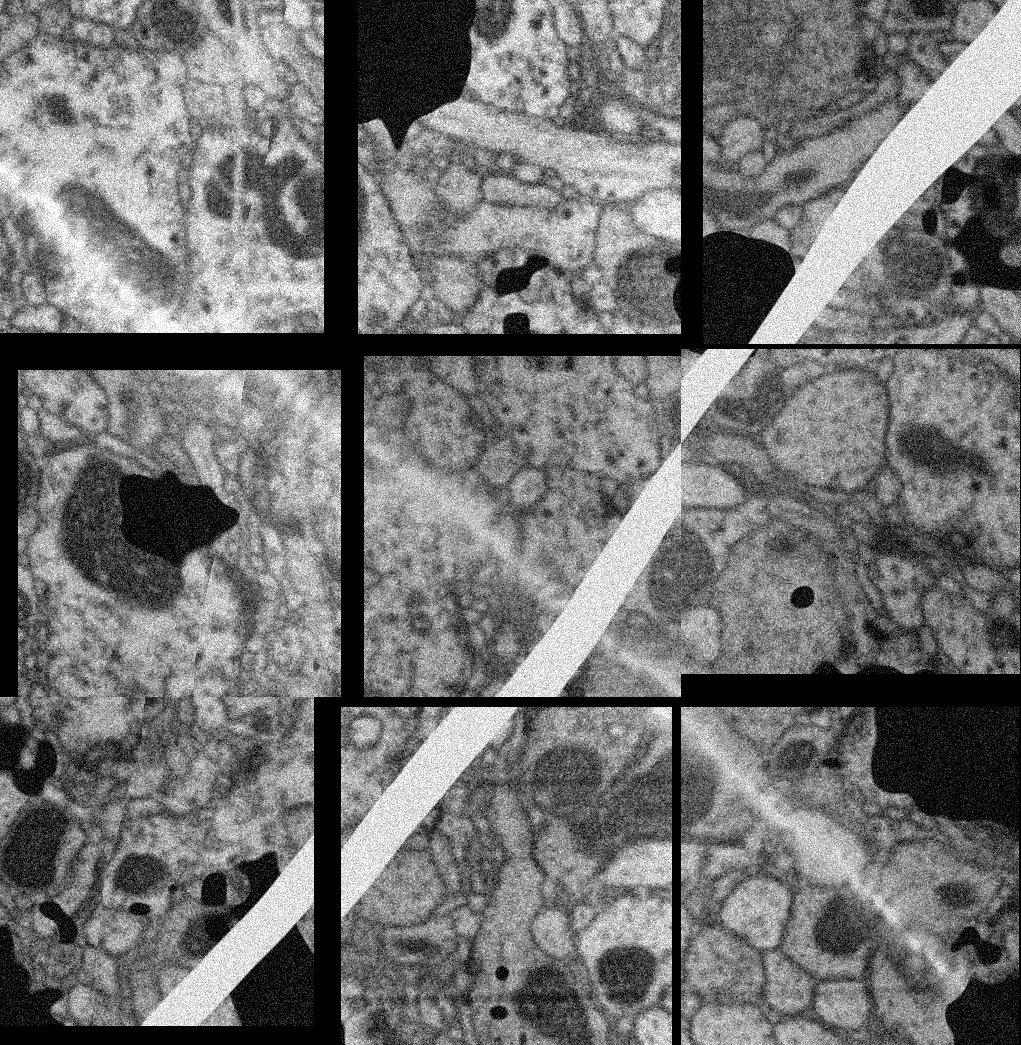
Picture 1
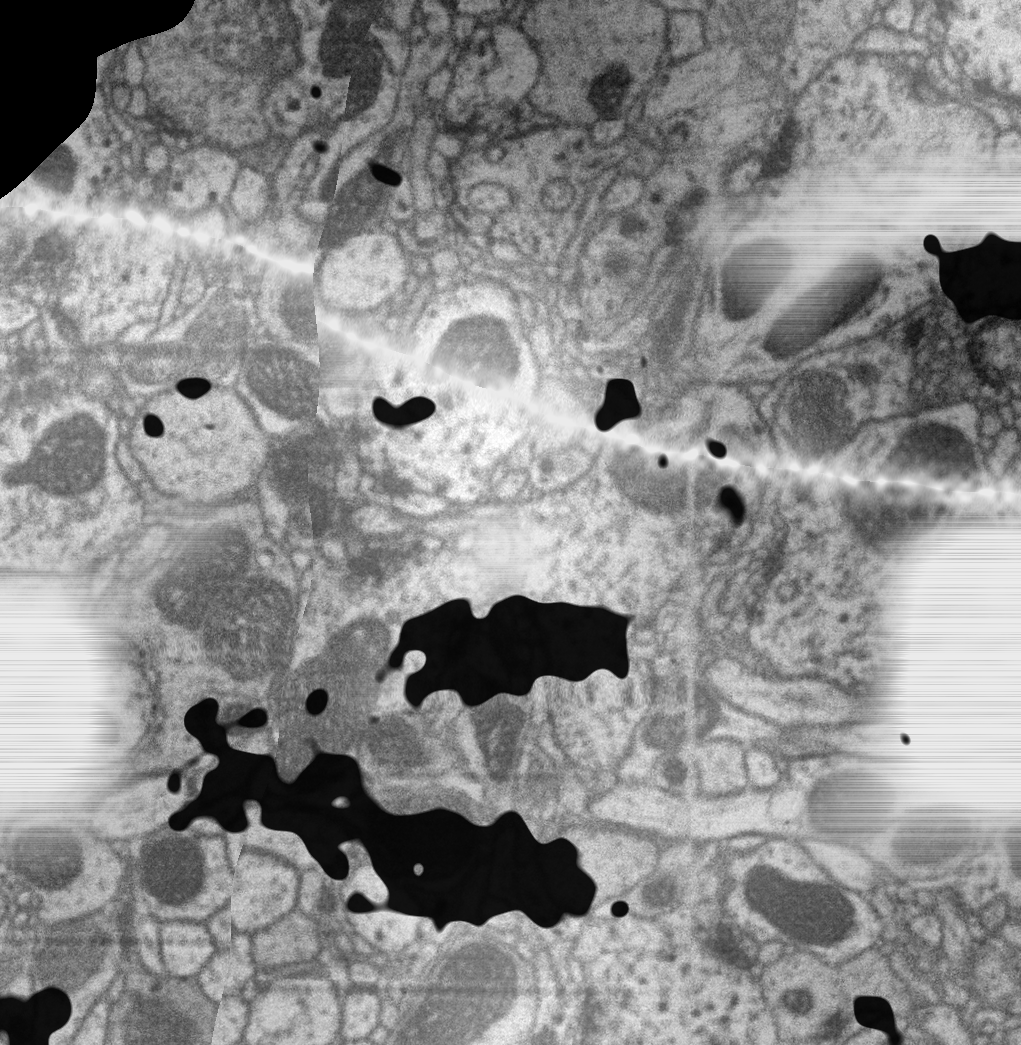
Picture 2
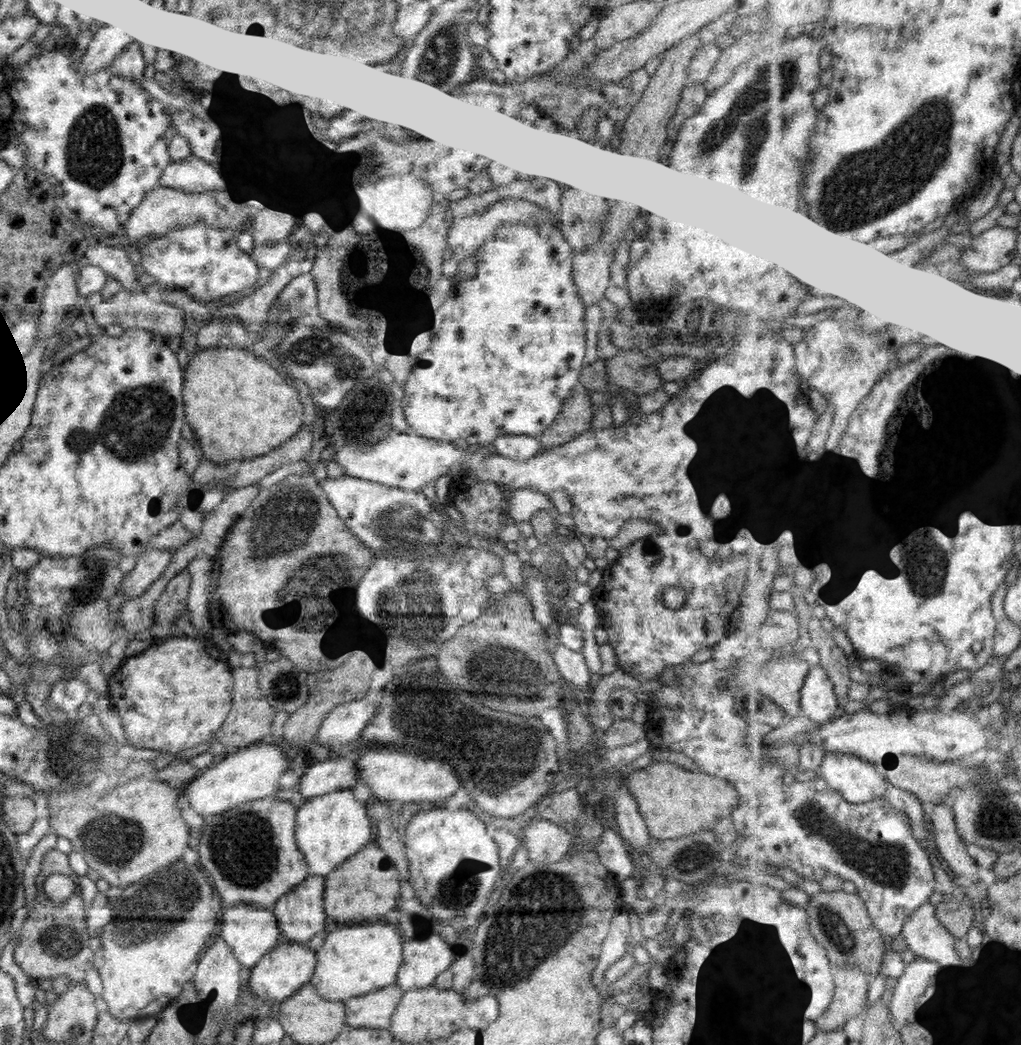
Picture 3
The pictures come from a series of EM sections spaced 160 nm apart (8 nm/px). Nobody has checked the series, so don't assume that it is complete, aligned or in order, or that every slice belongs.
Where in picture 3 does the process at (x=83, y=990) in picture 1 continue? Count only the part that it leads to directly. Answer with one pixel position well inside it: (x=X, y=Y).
(x=919, y=973)

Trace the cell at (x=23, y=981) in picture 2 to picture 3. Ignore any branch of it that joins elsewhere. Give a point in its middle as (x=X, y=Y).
(x=71, y=1019)

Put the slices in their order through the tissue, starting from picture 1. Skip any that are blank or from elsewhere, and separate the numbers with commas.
1, 3, 2

